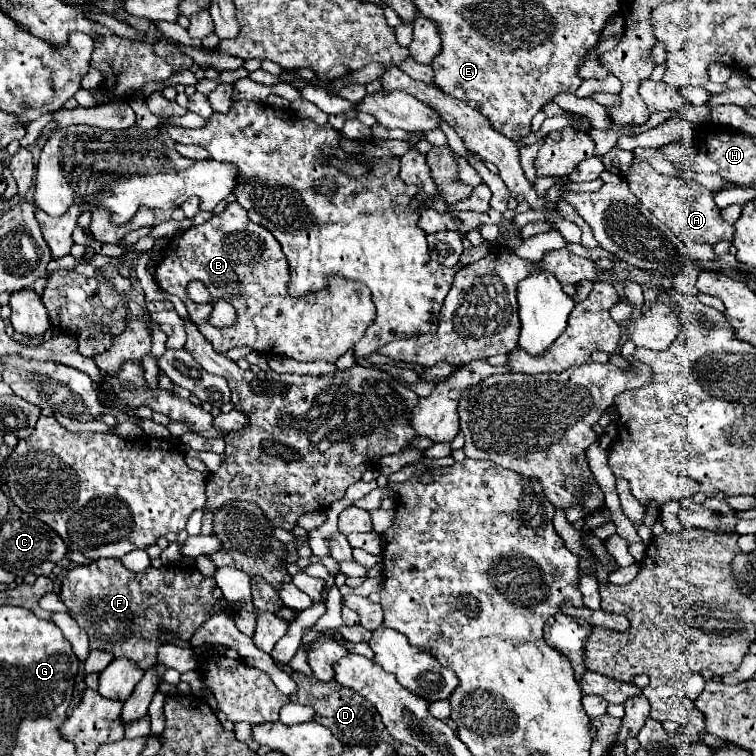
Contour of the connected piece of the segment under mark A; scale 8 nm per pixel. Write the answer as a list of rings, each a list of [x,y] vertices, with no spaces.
[[[637,158],[633,160],[633,173],[627,175],[627,183],[637,199],[641,199],[641,203],[649,207],[649,211],[657,215],[683,243],[717,245],[719,241],[733,241],[735,227],[723,221],[713,201],[713,193],[707,187],[693,181],[683,181],[681,177],[661,175],[643,161],[637,161]]]

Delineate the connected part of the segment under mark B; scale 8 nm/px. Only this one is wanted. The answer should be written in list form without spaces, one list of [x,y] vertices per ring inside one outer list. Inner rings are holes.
[[[229,203],[207,223],[189,227],[157,265],[159,287],[185,303],[189,317],[201,325],[203,337],[217,353],[249,345],[259,353],[285,355],[297,361],[337,361],[375,321],[371,291],[359,281],[347,281],[333,275],[329,277],[329,287],[318,291],[315,299],[291,297],[287,291],[289,263],[279,241],[265,227],[249,223],[247,219],[241,205]],[[193,279],[203,281],[213,297],[229,299],[237,311],[237,319],[231,327],[211,327],[207,323],[207,315],[213,309],[211,303],[195,305],[189,301],[185,289]]]

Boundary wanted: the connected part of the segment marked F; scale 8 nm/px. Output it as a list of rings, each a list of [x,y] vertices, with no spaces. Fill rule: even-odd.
[[[97,559],[89,565],[69,569],[61,579],[59,591],[59,599],[67,605],[71,617],[87,633],[89,651],[99,649],[111,653],[115,659],[131,659],[143,671],[157,663],[157,649],[163,643],[161,635],[165,631],[175,633],[181,641],[189,641],[221,607],[221,597],[214,577],[203,577],[195,568],[150,566],[146,571],[134,573],[125,569],[119,559]],[[147,593],[149,597],[165,593],[165,597],[147,601]]]

